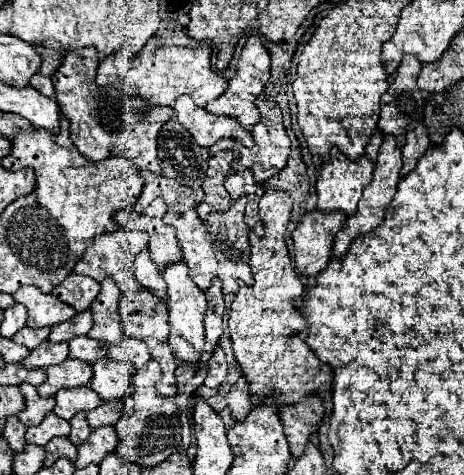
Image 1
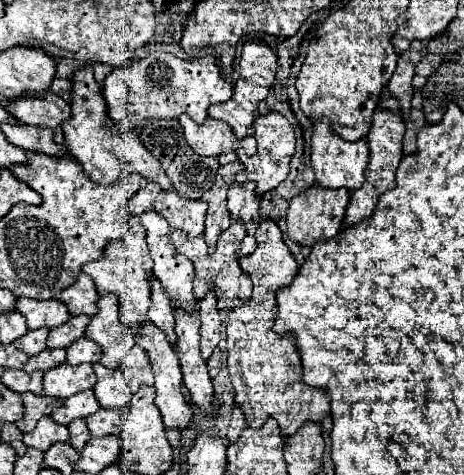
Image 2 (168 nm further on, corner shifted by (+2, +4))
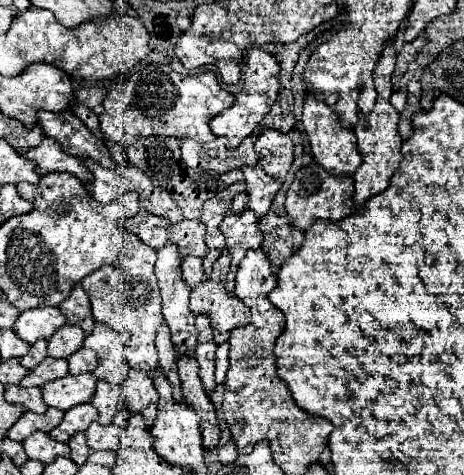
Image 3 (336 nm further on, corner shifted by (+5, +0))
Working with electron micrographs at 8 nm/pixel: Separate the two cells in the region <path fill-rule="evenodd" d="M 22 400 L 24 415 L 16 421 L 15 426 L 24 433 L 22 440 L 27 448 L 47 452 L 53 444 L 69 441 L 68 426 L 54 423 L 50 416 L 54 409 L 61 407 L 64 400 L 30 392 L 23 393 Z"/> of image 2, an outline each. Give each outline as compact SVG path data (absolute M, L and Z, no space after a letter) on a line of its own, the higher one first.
M30 392L23 393L22 400L24 415L15 423L21 433L33 431L42 417L50 416L54 409L61 407L64 403L64 400L59 398L35 395Z
M45 416L37 422L37 426L34 427L33 431L23 434L22 440L27 448L47 452L53 444L68 442L69 438L68 426L54 423L51 416Z

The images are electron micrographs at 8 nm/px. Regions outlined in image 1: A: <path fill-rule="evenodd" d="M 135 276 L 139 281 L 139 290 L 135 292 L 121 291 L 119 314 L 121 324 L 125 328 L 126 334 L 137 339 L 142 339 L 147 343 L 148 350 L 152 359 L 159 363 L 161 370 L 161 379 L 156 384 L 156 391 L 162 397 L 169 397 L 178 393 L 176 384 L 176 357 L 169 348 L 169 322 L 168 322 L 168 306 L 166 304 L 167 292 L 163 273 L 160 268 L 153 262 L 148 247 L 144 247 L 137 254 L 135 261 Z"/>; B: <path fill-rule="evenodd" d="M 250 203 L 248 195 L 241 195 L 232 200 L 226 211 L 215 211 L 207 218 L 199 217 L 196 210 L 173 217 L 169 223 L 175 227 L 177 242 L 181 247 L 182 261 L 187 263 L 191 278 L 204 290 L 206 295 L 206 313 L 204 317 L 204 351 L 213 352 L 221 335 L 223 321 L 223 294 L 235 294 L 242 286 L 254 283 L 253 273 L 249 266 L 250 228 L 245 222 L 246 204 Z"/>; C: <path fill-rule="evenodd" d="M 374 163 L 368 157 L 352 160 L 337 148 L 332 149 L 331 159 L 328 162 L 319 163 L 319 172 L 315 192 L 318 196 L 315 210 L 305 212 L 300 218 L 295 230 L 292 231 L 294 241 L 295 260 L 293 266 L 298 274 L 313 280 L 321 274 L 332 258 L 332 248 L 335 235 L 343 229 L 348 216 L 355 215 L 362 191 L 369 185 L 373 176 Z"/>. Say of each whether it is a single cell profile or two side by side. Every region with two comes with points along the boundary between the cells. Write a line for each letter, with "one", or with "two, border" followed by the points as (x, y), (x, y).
A: two, border (140, 286), (146, 286), (160, 299), (165, 300)
B: two, border (204, 290), (210, 285), (211, 280), (217, 277), (221, 283), (223, 293)
C: two, border (316, 209), (326, 213), (338, 210), (348, 215)

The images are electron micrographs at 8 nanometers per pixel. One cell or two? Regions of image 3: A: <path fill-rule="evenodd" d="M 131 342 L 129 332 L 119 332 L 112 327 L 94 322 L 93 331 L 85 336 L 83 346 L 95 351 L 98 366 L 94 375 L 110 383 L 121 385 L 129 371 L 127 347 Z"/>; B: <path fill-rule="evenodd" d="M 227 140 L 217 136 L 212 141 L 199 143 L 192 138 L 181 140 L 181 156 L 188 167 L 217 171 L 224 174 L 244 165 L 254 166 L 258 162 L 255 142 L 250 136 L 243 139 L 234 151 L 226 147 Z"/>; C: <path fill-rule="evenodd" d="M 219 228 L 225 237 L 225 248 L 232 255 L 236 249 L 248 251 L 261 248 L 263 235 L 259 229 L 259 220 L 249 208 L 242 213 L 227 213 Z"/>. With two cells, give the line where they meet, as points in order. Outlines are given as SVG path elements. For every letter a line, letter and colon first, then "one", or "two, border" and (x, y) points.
A: one
B: one
C: one

